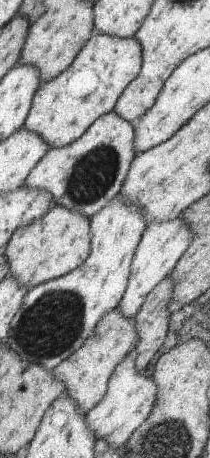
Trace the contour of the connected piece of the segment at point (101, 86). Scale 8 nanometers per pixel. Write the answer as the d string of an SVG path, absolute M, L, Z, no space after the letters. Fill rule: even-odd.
M95 31L76 60L36 93L26 128L40 134L51 148L62 148L80 140L99 118L115 110L125 90L140 76L144 46L136 36L120 38Z

